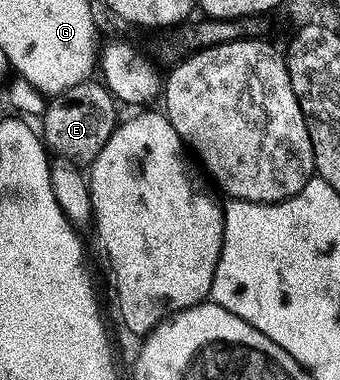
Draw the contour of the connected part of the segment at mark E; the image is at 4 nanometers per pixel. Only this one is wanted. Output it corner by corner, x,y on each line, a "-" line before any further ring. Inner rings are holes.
88,78
50,97
39,125
44,147
54,157
71,161
82,168
88,167
95,160
119,125
119,106
115,97
105,84
94,80

